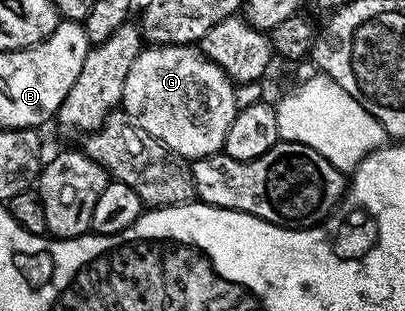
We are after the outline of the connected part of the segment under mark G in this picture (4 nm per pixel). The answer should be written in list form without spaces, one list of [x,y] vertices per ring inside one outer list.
[[[190,44],[144,47],[129,66],[122,111],[170,152],[188,161],[216,155],[236,114],[235,84],[216,64]]]

